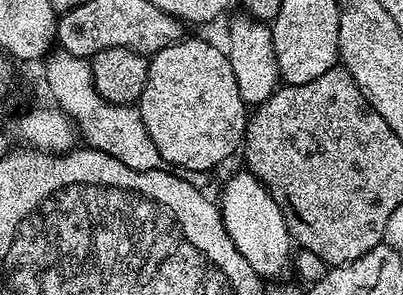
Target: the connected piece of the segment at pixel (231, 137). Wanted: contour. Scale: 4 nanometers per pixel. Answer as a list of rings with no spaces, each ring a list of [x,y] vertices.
[[[185,37],[179,43],[171,43],[166,49],[162,49],[157,55],[151,56],[148,60],[148,76],[146,77],[146,89],[142,89],[138,100],[138,110],[142,121],[146,125],[146,133],[158,145],[162,153],[165,164],[169,168],[186,171],[207,171],[215,172],[214,169],[219,163],[224,163],[232,154],[241,150],[244,141],[244,129],[248,126],[248,115],[246,114],[246,104],[242,101],[242,93],[238,93],[238,81],[234,81],[234,69],[230,69],[230,61],[223,50],[220,51],[212,43],[207,43],[204,39],[191,39]]]

